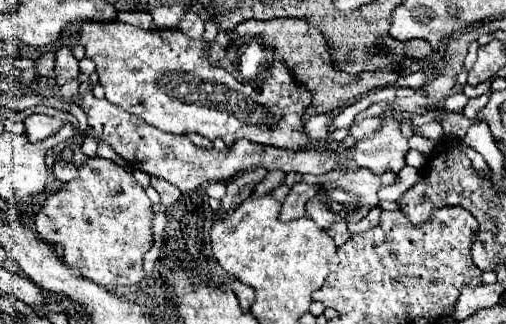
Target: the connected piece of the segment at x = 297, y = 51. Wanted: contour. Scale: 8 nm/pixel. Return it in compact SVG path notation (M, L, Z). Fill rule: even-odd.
M277 18L277 20L267 20L267 22L247 20L233 28L233 40L245 38L245 36L263 38L265 46L271 46L275 50L273 58L281 60L289 68L291 76L313 94L311 104L305 110L303 122L307 122L315 114L337 112L337 108L343 108L345 102L361 96L373 88L395 86L395 82L399 78L399 72L395 72L395 70L379 70L379 74L357 74L357 76L349 76L345 72L335 70L331 64L331 54L329 54L323 34L315 26L309 26L307 20L299 20L299 18Z

